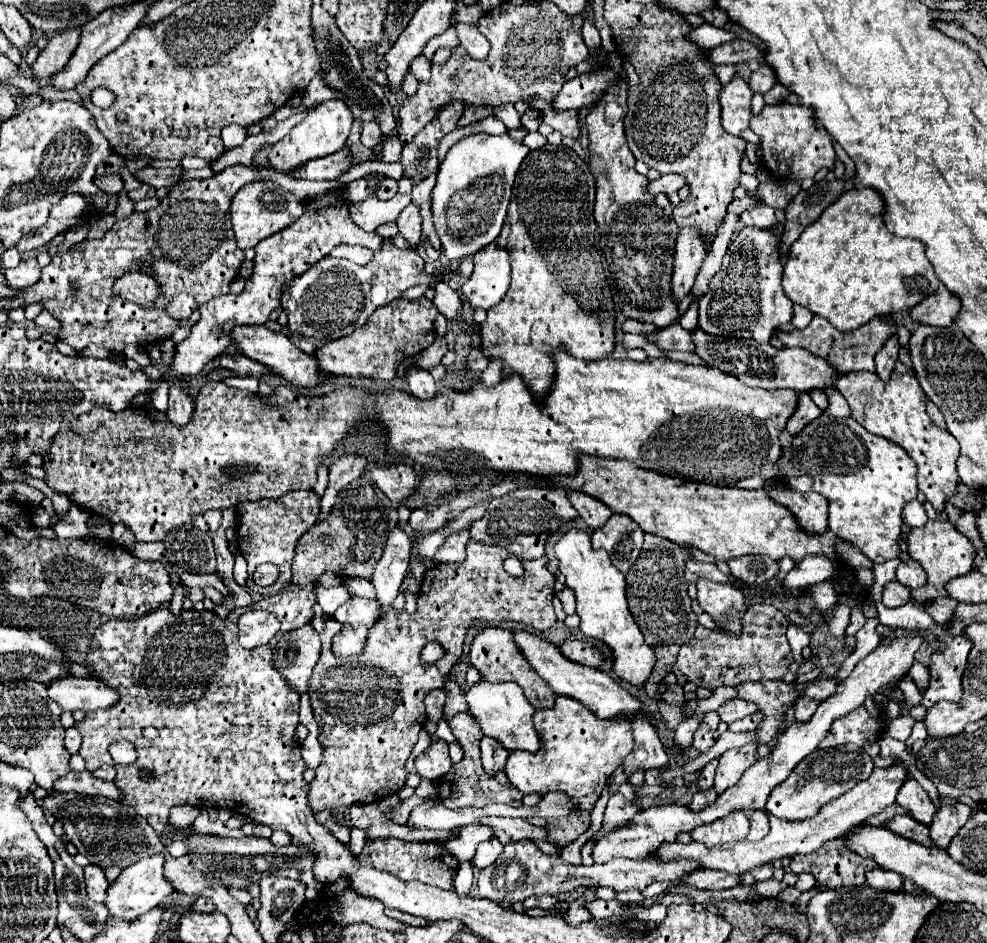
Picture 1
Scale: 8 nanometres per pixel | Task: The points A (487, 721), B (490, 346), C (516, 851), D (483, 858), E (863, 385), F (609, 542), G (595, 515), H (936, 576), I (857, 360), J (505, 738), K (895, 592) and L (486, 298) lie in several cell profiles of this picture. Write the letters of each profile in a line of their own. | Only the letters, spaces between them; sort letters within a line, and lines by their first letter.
A J
B
C
D
E
F
G
H
I
K
L

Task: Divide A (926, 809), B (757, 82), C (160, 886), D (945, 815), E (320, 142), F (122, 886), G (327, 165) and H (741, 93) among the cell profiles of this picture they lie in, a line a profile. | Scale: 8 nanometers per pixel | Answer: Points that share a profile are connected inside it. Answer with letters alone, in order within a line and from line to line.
A
B
C F
D
E
G
H

